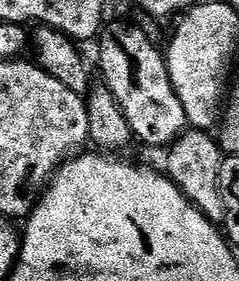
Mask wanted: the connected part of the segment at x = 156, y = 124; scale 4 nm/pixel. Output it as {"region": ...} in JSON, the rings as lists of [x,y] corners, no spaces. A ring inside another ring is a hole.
{"region":[[[115,21],[104,24],[101,36],[98,38],[99,45],[99,69],[103,72],[102,84],[117,99],[129,127],[133,130],[136,138],[147,145],[170,146],[188,128],[188,120],[185,109],[182,107],[181,99],[178,98],[177,91],[170,79],[170,71],[167,70],[167,59],[164,50],[154,45],[147,38],[147,33],[143,29],[138,29],[135,25],[126,25],[123,21]]]}

